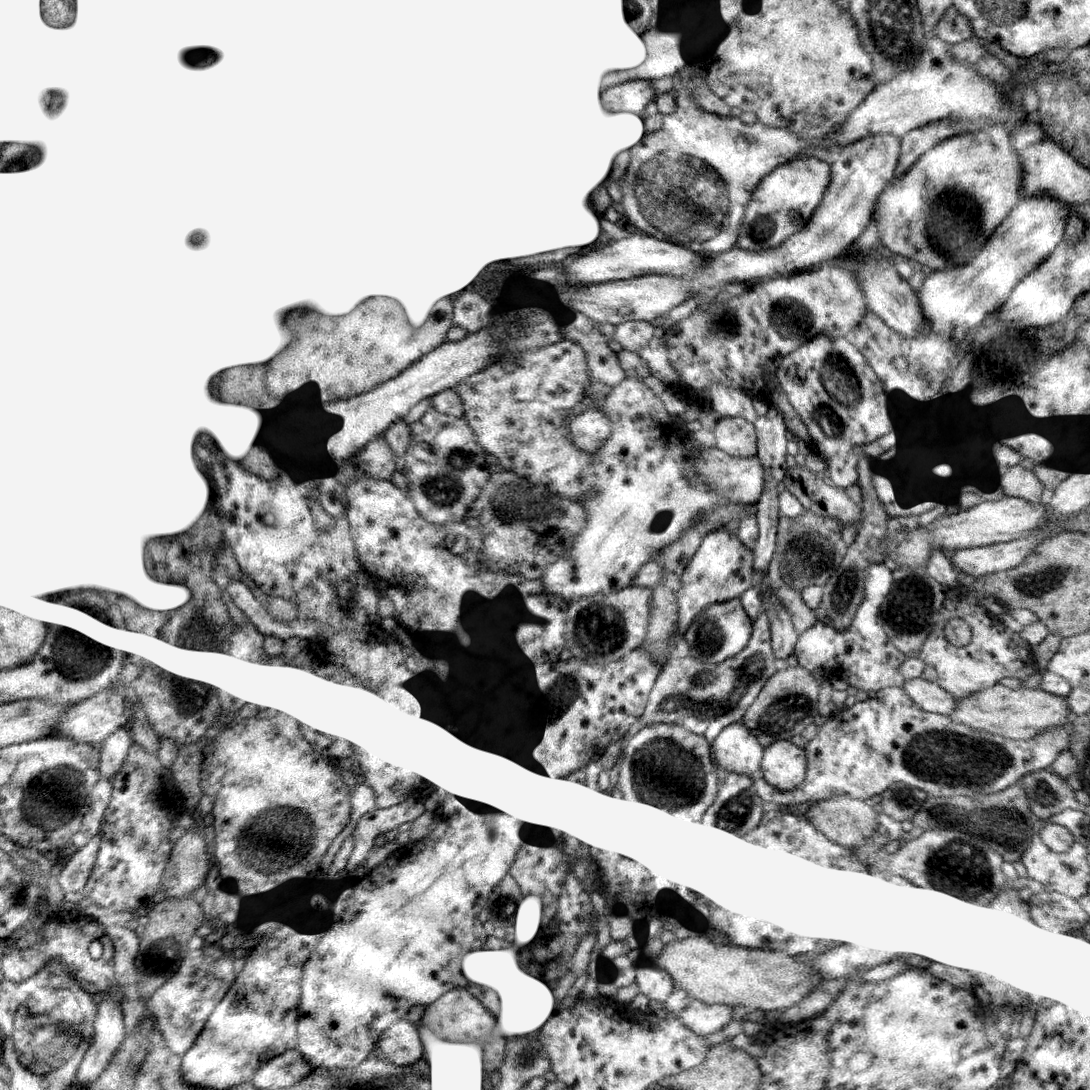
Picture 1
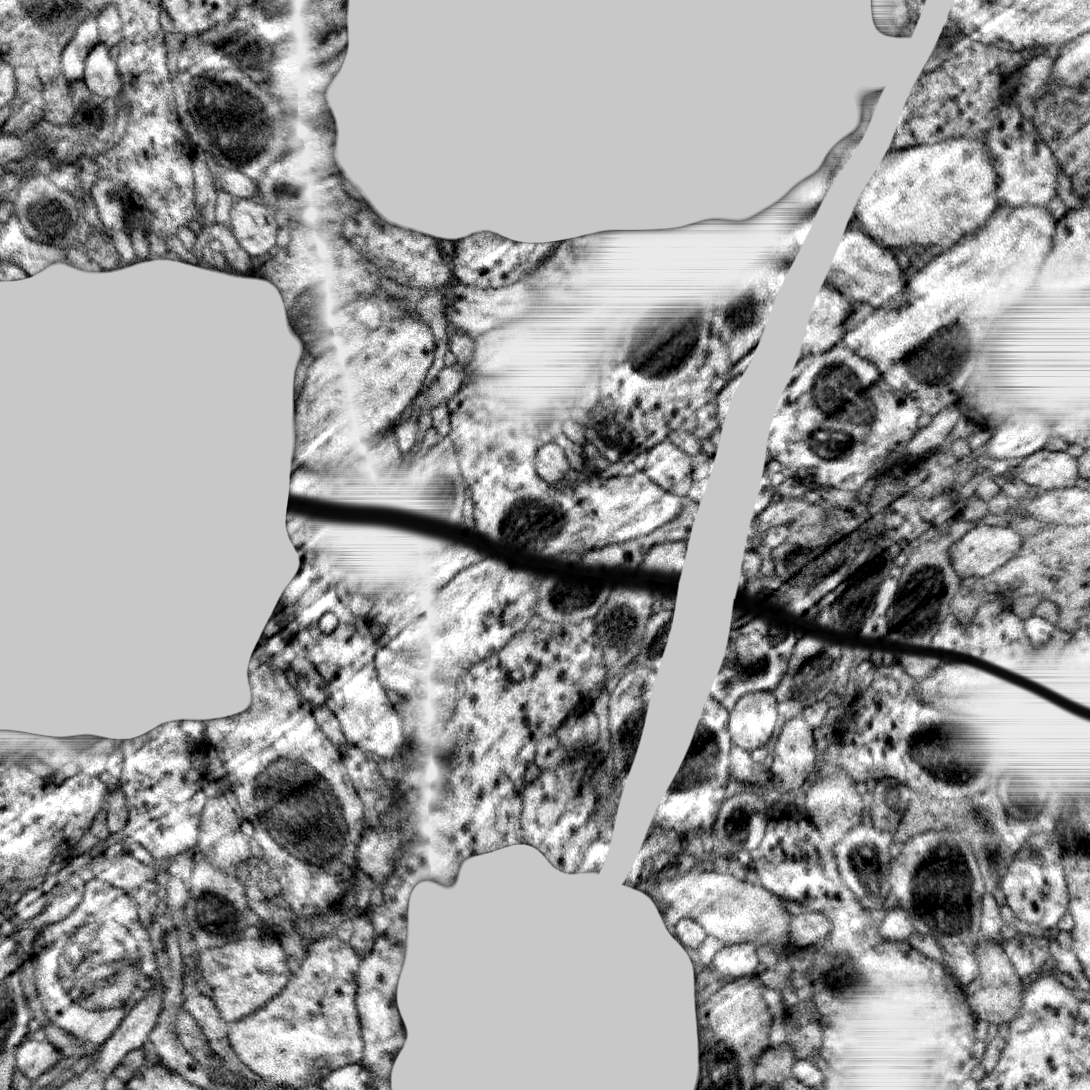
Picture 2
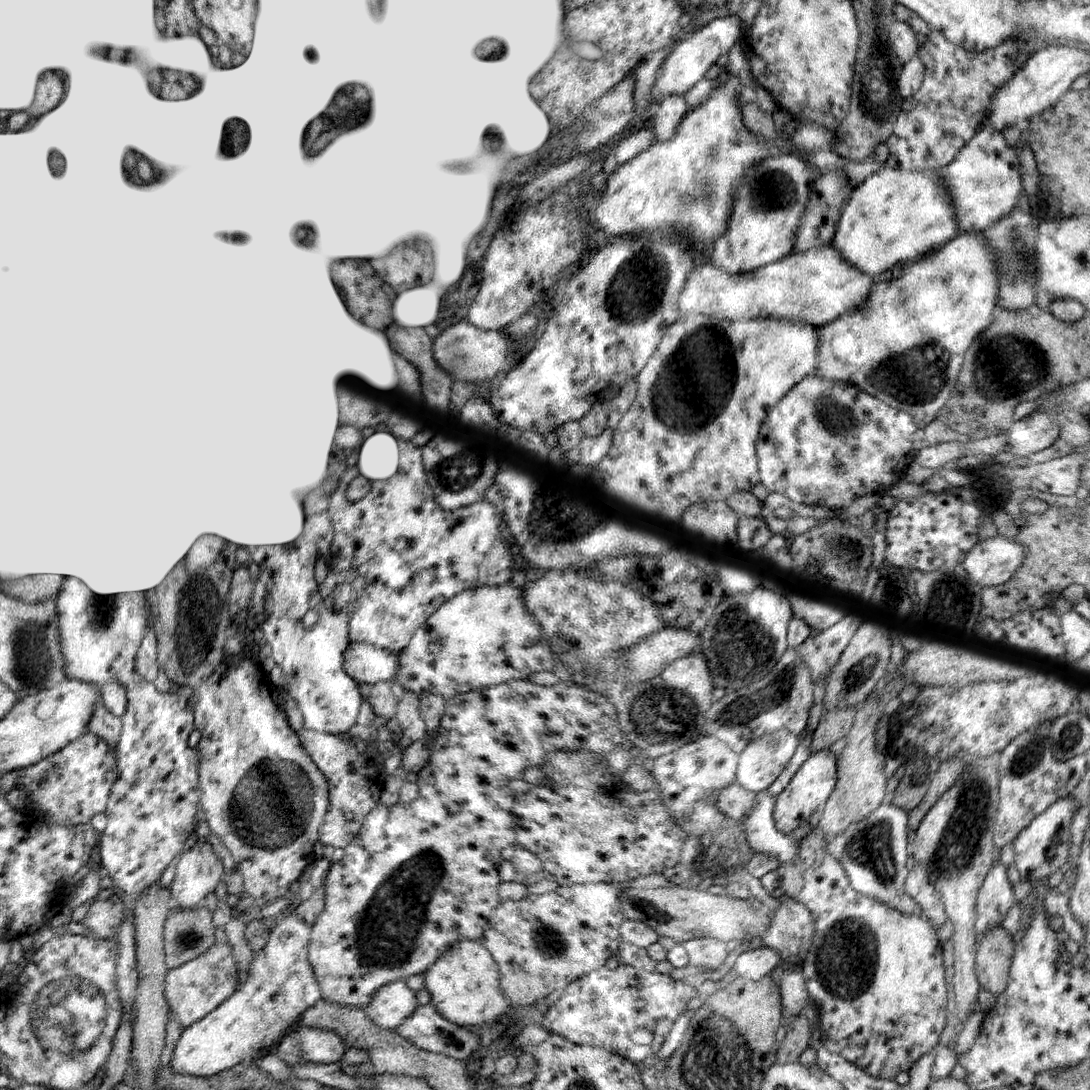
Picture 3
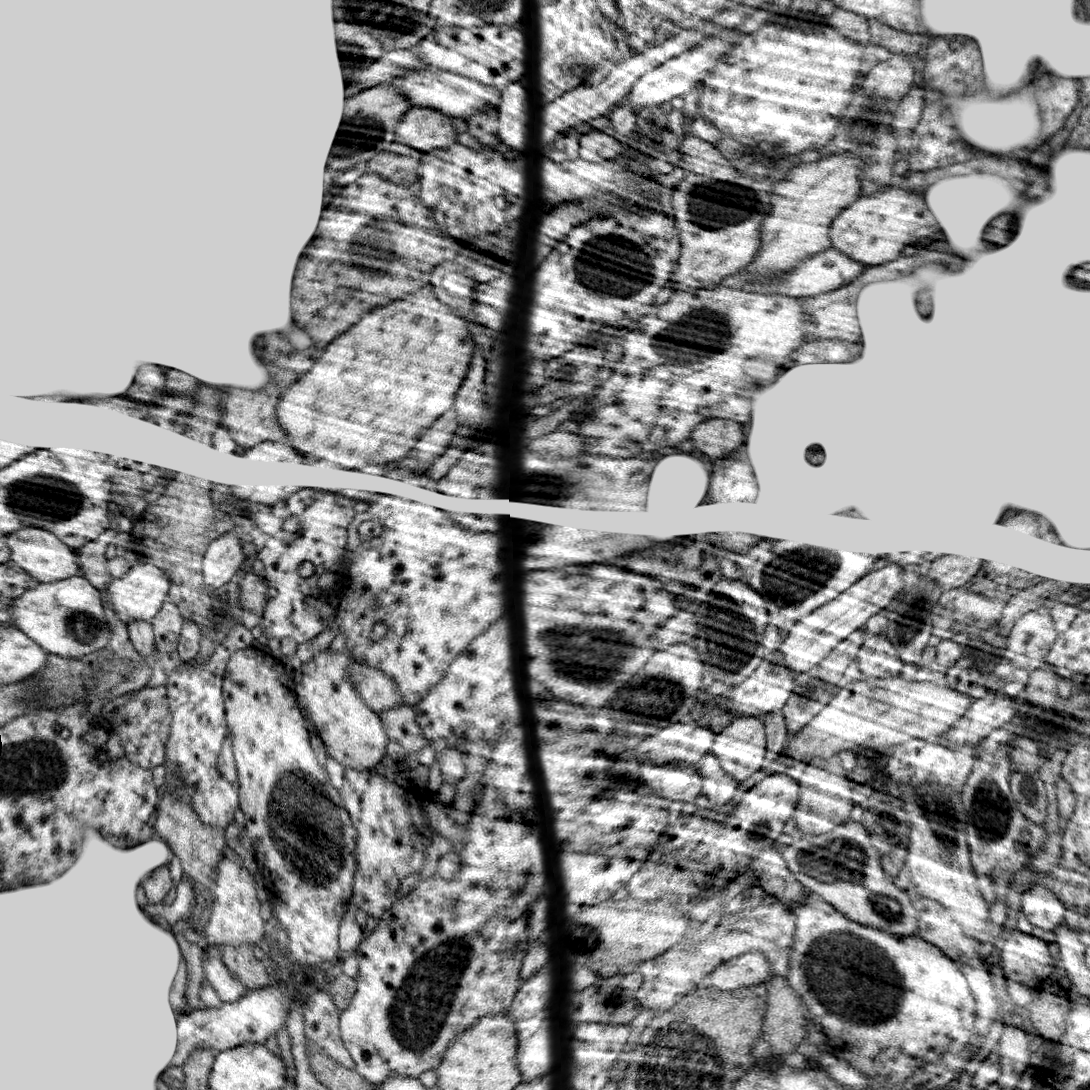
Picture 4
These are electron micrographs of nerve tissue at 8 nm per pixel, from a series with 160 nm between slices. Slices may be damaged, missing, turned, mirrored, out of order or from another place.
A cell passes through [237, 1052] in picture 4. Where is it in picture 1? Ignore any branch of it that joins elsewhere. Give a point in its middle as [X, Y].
[253, 1025]

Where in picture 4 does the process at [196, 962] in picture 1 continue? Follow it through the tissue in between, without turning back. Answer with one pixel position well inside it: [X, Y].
[215, 971]

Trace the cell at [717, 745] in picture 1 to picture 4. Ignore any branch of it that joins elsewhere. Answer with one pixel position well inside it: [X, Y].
[742, 745]

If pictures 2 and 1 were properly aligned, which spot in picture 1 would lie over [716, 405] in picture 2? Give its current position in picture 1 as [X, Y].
[781, 391]

